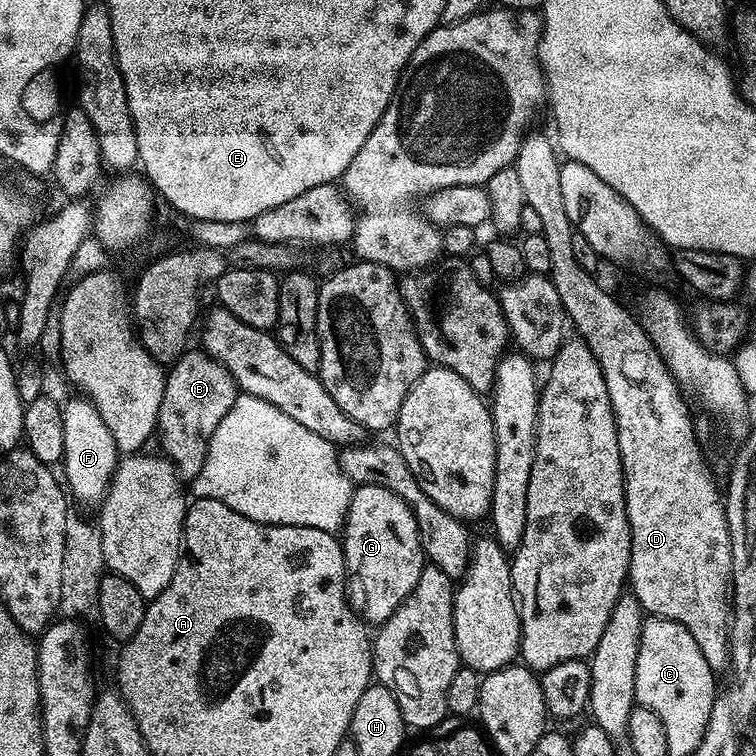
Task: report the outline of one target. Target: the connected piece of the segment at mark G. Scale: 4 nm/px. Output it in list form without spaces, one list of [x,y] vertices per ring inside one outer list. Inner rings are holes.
[[[362,484],[350,498],[342,529],[342,547],[348,567],[347,591],[358,605],[360,615],[379,626],[392,617],[396,607],[414,590],[418,574],[426,567],[418,522],[398,494],[386,490],[386,486]]]

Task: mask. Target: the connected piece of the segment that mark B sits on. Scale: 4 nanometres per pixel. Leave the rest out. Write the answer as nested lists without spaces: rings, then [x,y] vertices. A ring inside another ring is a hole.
[[[188,350],[167,369],[164,377],[162,410],[158,414],[159,451],[171,460],[181,481],[191,482],[206,462],[206,450],[218,422],[226,418],[230,406],[234,406],[238,389],[230,370],[203,350]]]

